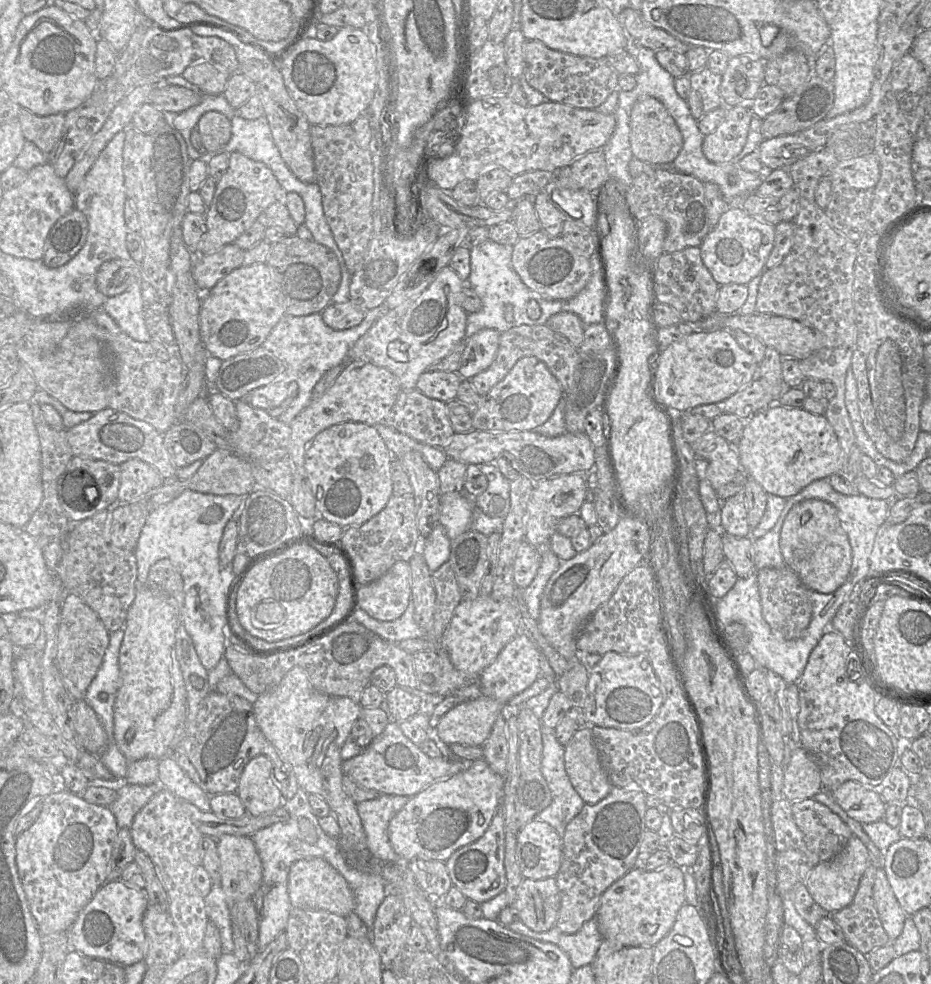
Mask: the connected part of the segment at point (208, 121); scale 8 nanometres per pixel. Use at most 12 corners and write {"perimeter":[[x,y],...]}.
{"perimeter":[[217,111],[205,113],[199,134],[210,154],[222,151],[232,121]]}

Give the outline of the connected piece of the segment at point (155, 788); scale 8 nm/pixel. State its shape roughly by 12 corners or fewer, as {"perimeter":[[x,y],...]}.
{"perimeter":[[127,784],[108,806],[119,829],[129,829],[135,815],[163,787]]}

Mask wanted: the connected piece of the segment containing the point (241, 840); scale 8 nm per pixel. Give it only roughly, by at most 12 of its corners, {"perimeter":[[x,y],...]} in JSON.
{"perimeter":[[250,836],[218,839],[230,908],[253,899],[262,862]]}

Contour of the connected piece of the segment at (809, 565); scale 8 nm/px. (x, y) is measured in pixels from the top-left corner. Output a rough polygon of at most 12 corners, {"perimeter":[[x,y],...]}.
{"perimeter":[[819,499],[791,508],[780,533],[786,566],[831,594],[852,549],[837,509]]}

